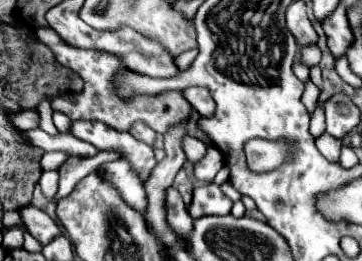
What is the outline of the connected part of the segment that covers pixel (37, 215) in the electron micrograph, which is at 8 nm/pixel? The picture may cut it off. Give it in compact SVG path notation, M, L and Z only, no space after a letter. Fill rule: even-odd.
M27 205L27 207L19 209L19 215L21 215L21 221L23 221L27 233L31 233L41 245L49 243L51 239L55 239L59 235L59 227L55 225L55 221L41 209Z

